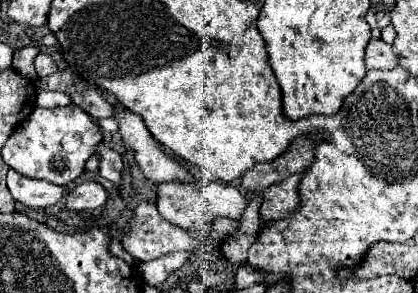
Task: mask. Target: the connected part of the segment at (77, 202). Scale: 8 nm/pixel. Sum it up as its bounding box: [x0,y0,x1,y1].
[65,181,107,213]

